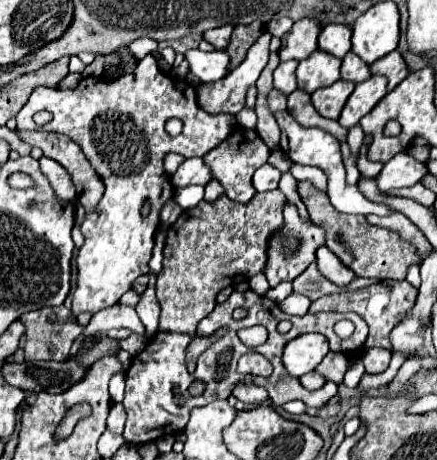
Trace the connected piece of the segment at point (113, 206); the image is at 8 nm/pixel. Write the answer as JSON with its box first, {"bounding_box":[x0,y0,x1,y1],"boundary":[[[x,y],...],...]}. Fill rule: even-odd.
{"bounding_box":[17,54,237,318],"boundary":[[[153,54],[139,60],[133,74],[113,82],[105,78],[83,78],[73,90],[37,86],[17,114],[17,130],[39,130],[31,118],[39,110],[53,114],[53,120],[41,126],[41,130],[53,130],[75,140],[105,184],[105,194],[97,210],[81,224],[85,242],[77,252],[77,288],[71,306],[73,318],[81,312],[97,314],[103,308],[115,306],[131,288],[131,282],[149,272],[147,262],[155,232],[161,224],[159,212],[175,192],[163,168],[163,156],[176,152],[185,158],[203,157],[231,134],[237,120],[231,114],[213,116],[201,110],[193,84],[163,74]],[[169,118],[183,120],[183,132],[179,136],[165,132],[163,124]],[[145,198],[151,202],[147,218],[139,214]]]}

